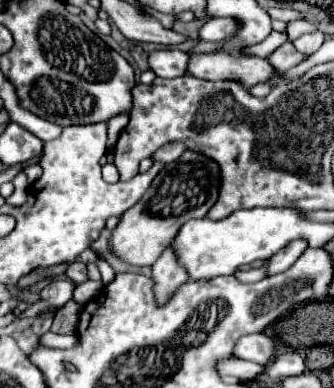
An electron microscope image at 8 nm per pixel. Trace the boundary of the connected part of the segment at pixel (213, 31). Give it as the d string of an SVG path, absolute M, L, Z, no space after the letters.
M219 17L219 19L207 19L203 27L199 29L199 37L203 41L223 41L231 37L237 31L237 21L229 17Z

